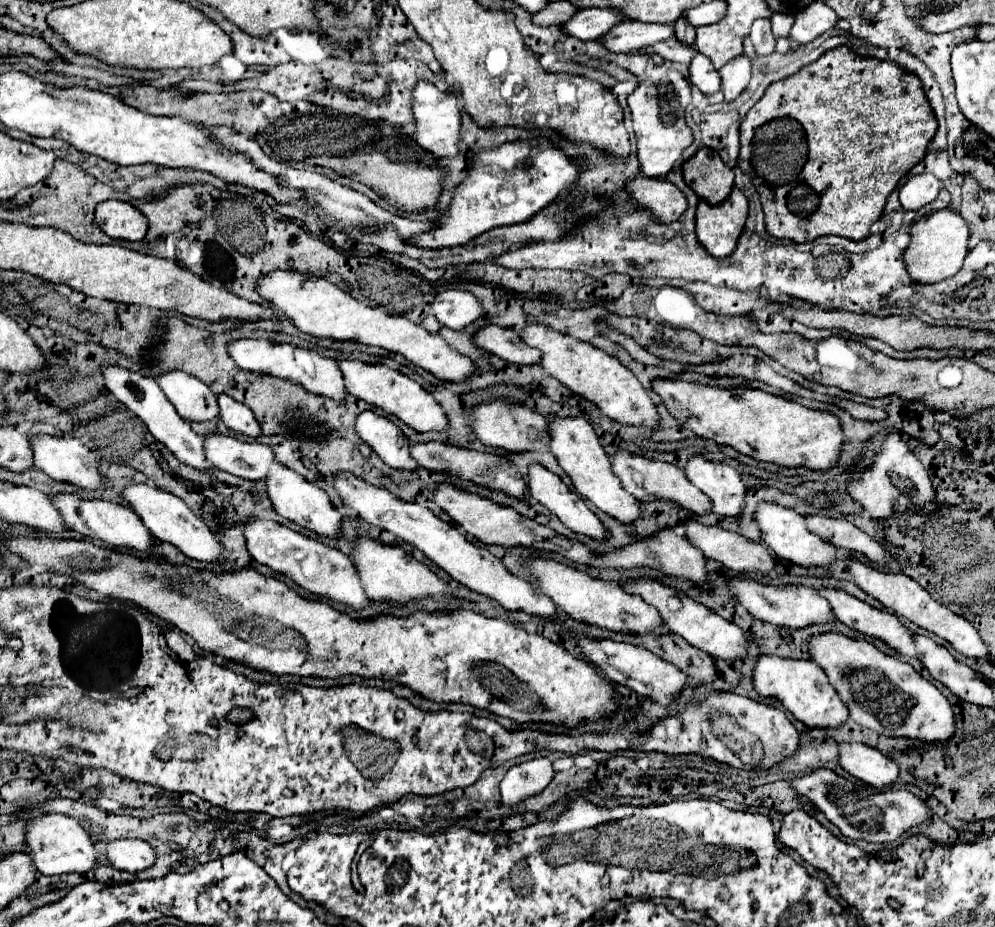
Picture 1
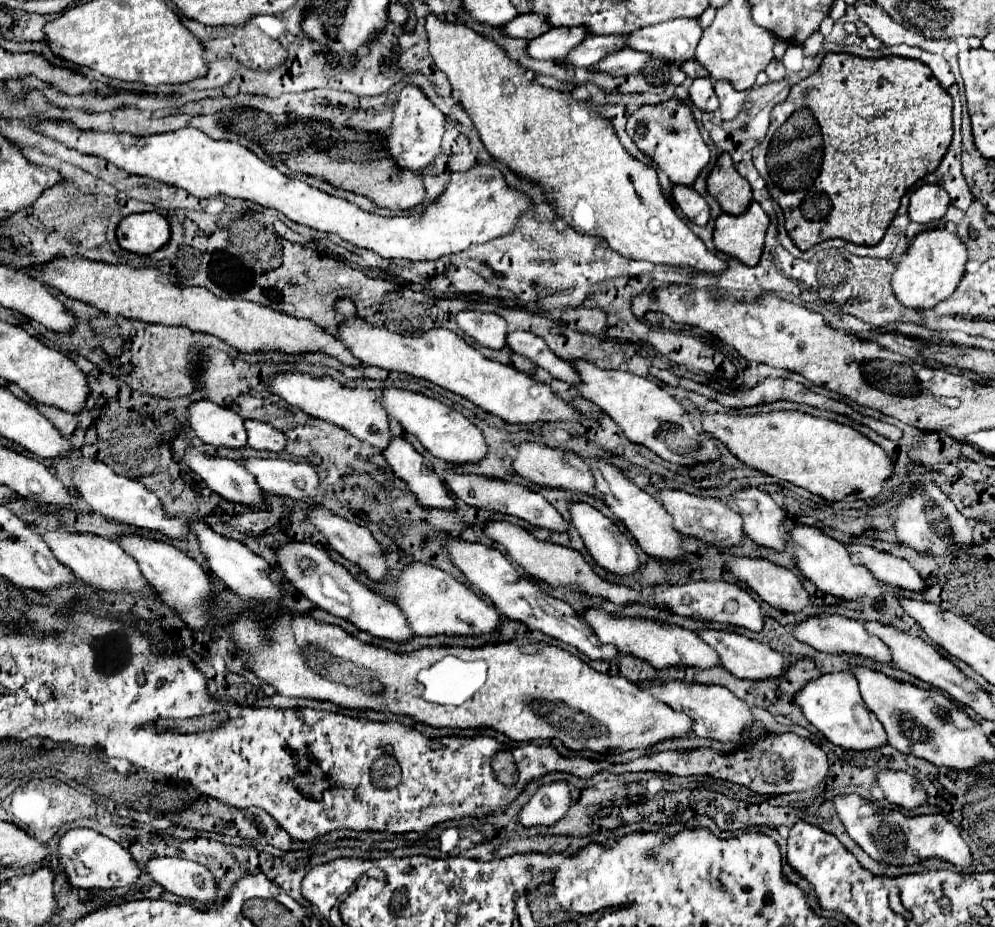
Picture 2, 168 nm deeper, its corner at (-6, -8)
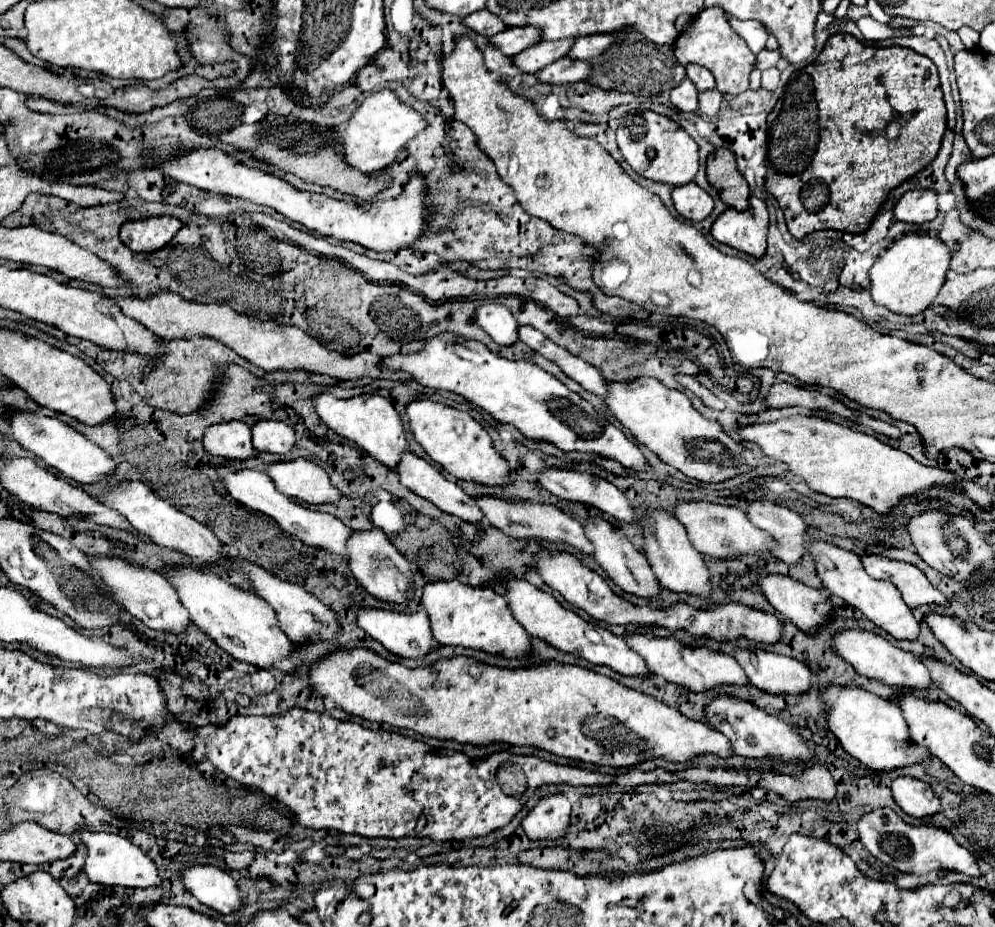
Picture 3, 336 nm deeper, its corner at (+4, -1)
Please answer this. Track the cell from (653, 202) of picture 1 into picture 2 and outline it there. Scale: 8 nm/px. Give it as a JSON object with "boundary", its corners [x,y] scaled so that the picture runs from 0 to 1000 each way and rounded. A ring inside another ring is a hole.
{"boundary":[[[677,201],[675,216],[691,237],[695,237],[699,244],[710,244],[714,235],[714,224],[695,201]]]}

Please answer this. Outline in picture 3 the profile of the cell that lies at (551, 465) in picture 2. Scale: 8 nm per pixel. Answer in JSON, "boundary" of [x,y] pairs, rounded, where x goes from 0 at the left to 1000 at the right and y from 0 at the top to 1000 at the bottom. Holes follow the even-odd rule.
{"boundary":[[[549,504],[549,508],[545,512],[541,512],[541,521],[545,521],[553,532],[565,536],[565,538],[571,538],[571,540],[581,540],[581,543],[587,543],[587,545],[595,545],[599,549],[603,549],[605,553],[611,553],[615,556],[617,560],[621,562],[629,562],[629,564],[639,564],[643,560],[639,547],[633,545],[633,540],[627,536],[627,532],[611,521],[609,517],[605,515],[595,515],[593,510],[573,510],[573,508],[565,508],[565,506],[553,506]]]}

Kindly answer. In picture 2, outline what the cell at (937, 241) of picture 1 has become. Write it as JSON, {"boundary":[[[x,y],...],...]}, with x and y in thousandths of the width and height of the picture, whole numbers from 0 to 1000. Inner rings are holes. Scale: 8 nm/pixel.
{"boundary":[[[937,246],[925,250],[913,265],[909,283],[901,287],[896,311],[901,321],[913,332],[937,332],[951,324],[969,298],[969,287],[973,283],[973,270],[961,250],[953,246]]]}

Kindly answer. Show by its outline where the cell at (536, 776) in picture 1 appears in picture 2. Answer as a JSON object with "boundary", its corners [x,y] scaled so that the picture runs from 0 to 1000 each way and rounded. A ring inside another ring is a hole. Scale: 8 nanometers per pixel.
{"boundary":[[[569,844],[545,846],[525,869],[521,882],[527,891],[555,891],[573,872],[573,852]]]}

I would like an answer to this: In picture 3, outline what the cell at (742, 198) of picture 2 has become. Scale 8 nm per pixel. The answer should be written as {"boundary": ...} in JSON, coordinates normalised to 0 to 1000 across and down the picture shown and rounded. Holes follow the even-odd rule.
{"boundary":[[[720,161],[710,174],[712,197],[724,208],[724,215],[742,228],[752,225],[754,204],[740,180],[740,169],[734,161]]]}

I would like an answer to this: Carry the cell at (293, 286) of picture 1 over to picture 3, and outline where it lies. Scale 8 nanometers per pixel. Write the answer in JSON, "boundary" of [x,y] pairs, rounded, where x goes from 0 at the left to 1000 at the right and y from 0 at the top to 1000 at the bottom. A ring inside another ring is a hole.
{"boundary":[[[444,359],[430,366],[422,381],[386,385],[386,394],[396,400],[412,402],[422,415],[464,426],[490,443],[498,454],[517,458],[535,476],[555,478],[569,489],[599,489],[637,508],[657,508],[637,476],[603,448],[591,433],[535,389],[511,389],[480,368],[468,368],[454,359]]]}

